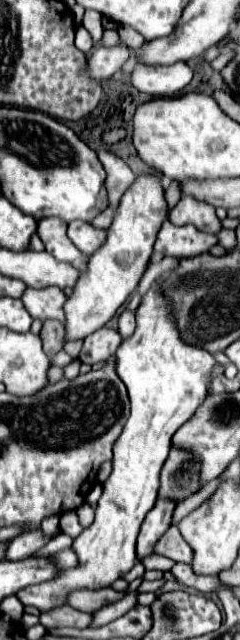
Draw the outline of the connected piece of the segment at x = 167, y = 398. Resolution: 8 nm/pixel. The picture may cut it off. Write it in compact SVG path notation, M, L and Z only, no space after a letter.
M151 288L145 294L141 306L137 308L137 330L129 340L123 340L115 358L117 358L117 374L129 390L131 414L129 414L129 420L127 420L123 432L115 440L113 458L111 458L113 470L111 470L109 478L103 482L103 494L95 508L95 522L89 528L85 528L71 546L73 552L77 554L79 564L75 568L61 570L61 574L53 580L47 580L47 582L35 584L35 586L27 586L27 588L23 588L23 592L17 594L25 606L35 606L41 612L65 606L67 596L73 590L109 588L115 580L119 580L125 572L129 572L135 566L135 562L137 562L135 540L137 540L141 522L145 520L147 512L155 506L157 490L159 490L159 472L169 454L171 436L175 434L175 428L181 428L195 414L195 410L199 408L199 404L203 402L203 398L209 392L211 372L215 366L219 366L219 362L209 352L187 346L179 340L179 334L175 330L175 320L171 316L171 300L157 294L155 288Z

